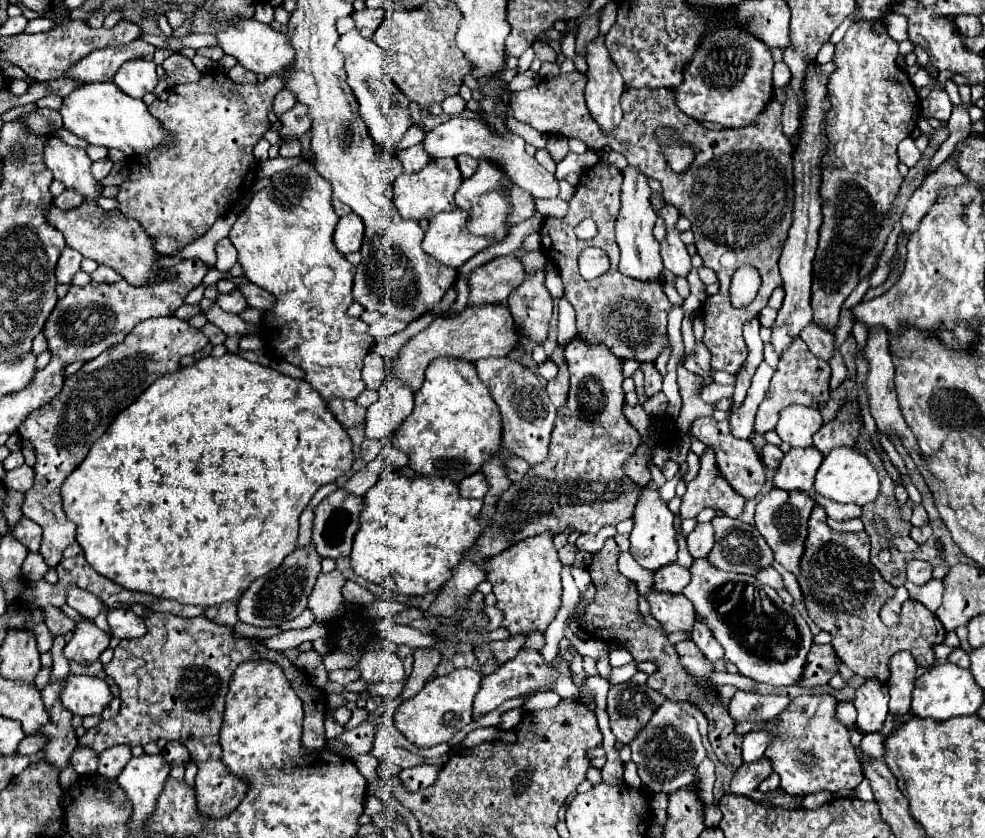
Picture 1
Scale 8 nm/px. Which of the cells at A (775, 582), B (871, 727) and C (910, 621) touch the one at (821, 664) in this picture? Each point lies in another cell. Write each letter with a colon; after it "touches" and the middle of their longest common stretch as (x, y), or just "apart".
A: apart
B: apart
C: touches (834, 650)

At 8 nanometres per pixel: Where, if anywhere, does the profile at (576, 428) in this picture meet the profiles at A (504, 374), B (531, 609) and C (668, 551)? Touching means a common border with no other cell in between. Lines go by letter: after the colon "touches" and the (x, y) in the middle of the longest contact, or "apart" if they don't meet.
A: touches (548, 442)
B: touches (519, 541)
C: touches (637, 501)

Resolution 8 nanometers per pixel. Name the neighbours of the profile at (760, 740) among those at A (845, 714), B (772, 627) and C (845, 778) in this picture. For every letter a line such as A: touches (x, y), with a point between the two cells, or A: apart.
A: apart
B: apart
C: touches (767, 741)

